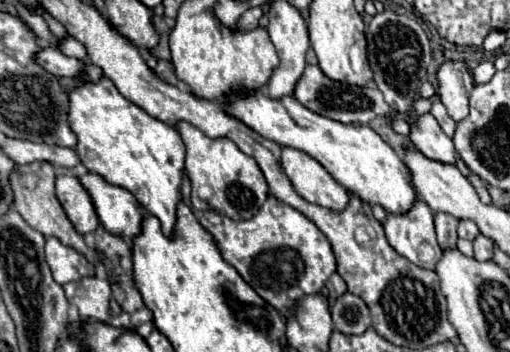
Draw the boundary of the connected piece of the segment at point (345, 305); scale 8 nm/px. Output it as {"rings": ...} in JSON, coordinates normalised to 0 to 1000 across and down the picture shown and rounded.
{"rings":[[[678,830],[651,869],[655,932],[671,949],[710,949],[725,926],[725,886],[710,847]]]}

